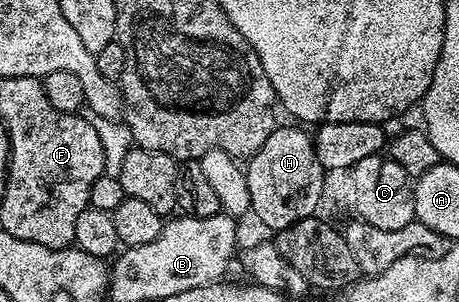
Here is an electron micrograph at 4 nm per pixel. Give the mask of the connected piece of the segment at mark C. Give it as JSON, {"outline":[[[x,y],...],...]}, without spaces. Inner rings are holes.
{"outline":[[[383,153],[366,156],[350,168],[334,168],[324,175],[321,203],[341,206],[352,213],[353,219],[374,224],[374,228],[406,228],[416,221],[414,192],[416,187],[412,175],[394,159]]]}

